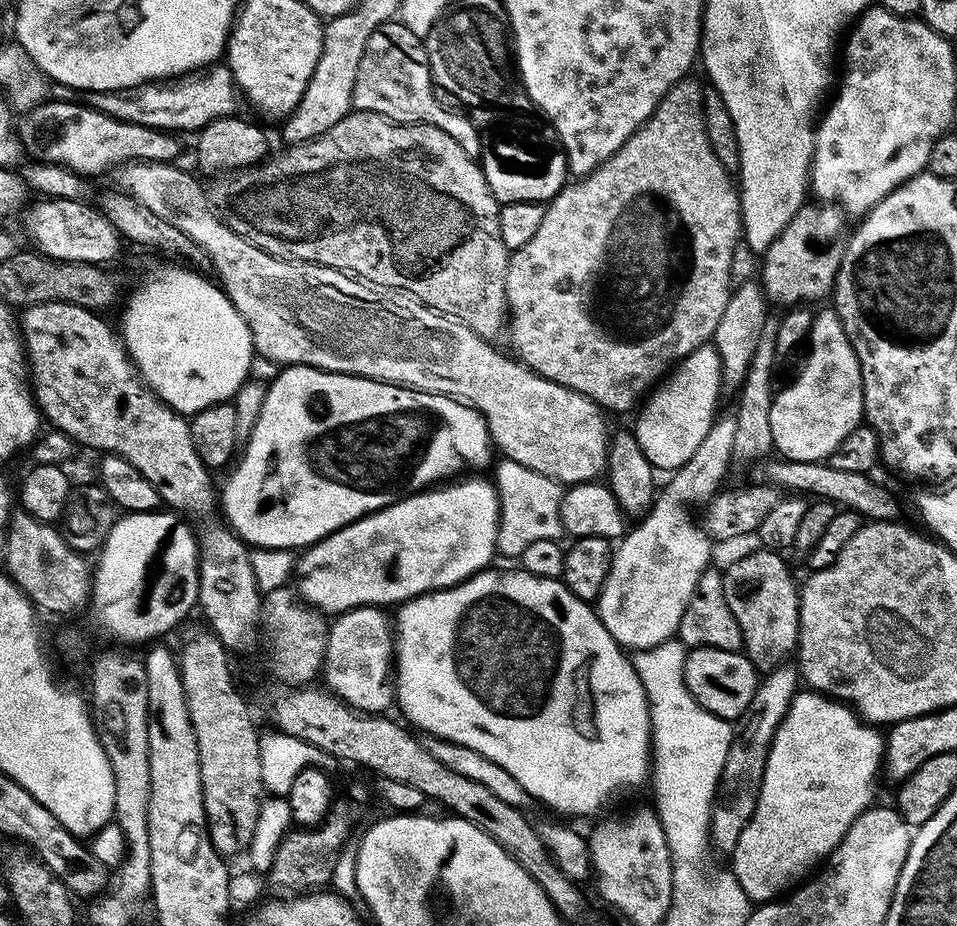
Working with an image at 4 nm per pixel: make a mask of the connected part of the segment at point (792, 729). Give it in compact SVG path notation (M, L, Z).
M800 690L793 696L768 745L758 806L746 830L742 830L738 846L730 853L731 875L738 878L749 900L767 902L787 893L827 858L840 845L854 821L873 807L876 775L881 775L884 762L884 741L879 727L861 720L849 705L833 697L811 690Z

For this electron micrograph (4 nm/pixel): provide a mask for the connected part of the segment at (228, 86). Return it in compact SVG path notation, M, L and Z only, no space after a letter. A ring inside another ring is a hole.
M215 64L200 73L175 77L167 81L148 81L136 88L119 88L117 91L83 91L82 102L119 121L134 122L160 131L198 132L210 121L235 113L238 89L227 65Z

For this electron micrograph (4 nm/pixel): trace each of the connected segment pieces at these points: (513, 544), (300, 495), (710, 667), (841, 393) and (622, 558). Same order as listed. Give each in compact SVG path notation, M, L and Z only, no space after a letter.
M504 458L501 464L495 465L496 476L494 483L496 486L496 495L500 497L500 525L496 534L496 550L502 557L512 556L519 558L522 550L530 546L530 542L542 542L543 540L560 540L565 535L560 517L560 503L565 494L565 489L557 480L551 480L546 474L538 474L532 468L522 466L518 462Z
M297 364L285 367L267 385L261 414L258 415L253 433L250 434L242 450L244 450L244 457L241 458L240 465L229 474L224 489L219 489L218 492L218 504L219 507L224 507L225 518L223 519L227 527L253 549L303 550L317 544L323 536L329 536L331 532L337 532L340 528L354 523L355 520L360 520L372 512L377 512L380 508L390 506L405 494L423 492L441 482L451 481L461 474L479 473L476 472L479 468L493 463L494 445L492 435L488 432L488 423L471 404L451 400L449 396L443 396L437 392L419 392L397 384L387 384L361 376L347 376L345 372L324 372L320 368L307 368Z
M693 648L684 657L684 681L692 697L710 710L710 714L720 720L736 722L748 715L758 685L758 669L743 651Z
M817 311L813 315L812 331L808 333L806 344L812 349L800 377L789 388L781 392L779 389L772 401L770 429L773 449L785 460L824 462L838 442L862 422L862 374L836 311Z
M721 415L713 420L712 429L702 438L702 446L694 450L694 454L681 468L675 469L665 488L659 489L653 499L651 508L644 513L637 528L629 527L626 535L615 545L610 570L606 574L606 582L602 586L600 596L595 600L596 613L600 615L602 626L610 630L610 634L625 650L643 650L664 644L673 639L682 622L683 612L691 602L698 580L712 563L713 541L709 540L703 527L692 521L688 513L691 504L703 506L721 491L724 475L728 472L728 463L733 463L735 415Z

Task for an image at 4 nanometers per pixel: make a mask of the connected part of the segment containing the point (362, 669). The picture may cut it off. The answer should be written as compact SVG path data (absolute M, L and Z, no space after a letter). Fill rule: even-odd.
M383 607L352 608L331 621L322 680L328 691L365 714L384 714L394 704L394 624Z

